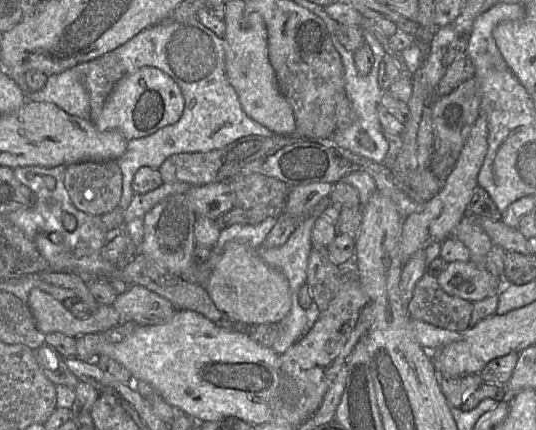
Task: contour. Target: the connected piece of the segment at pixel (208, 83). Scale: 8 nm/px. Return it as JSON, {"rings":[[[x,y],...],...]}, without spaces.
{"rings":[[[193,17],[182,22],[165,21],[148,27],[110,52],[118,57],[126,73],[144,66],[163,71],[178,84],[184,97],[184,109],[176,123],[164,126],[149,136],[129,140],[125,153],[116,160],[123,174],[118,208],[125,211],[129,206],[135,194],[132,182],[142,167],[159,169],[171,155],[210,152],[250,135],[274,136],[274,132],[244,112],[226,76],[225,49],[225,38],[218,37],[197,17]]]}

